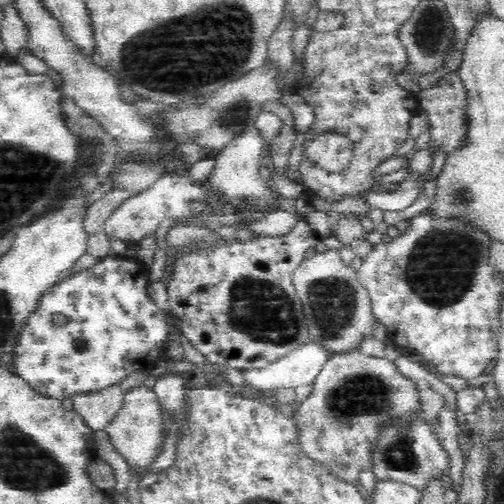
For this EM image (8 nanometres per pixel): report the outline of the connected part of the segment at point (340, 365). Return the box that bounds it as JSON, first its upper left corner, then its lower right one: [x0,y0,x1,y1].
[288,348,419,485]

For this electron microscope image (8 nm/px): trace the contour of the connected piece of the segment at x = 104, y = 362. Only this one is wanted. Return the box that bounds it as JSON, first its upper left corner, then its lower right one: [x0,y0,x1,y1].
[11,255,170,401]

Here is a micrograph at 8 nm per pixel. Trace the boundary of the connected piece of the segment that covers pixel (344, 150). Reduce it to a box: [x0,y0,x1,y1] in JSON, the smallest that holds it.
[304,132,353,172]

